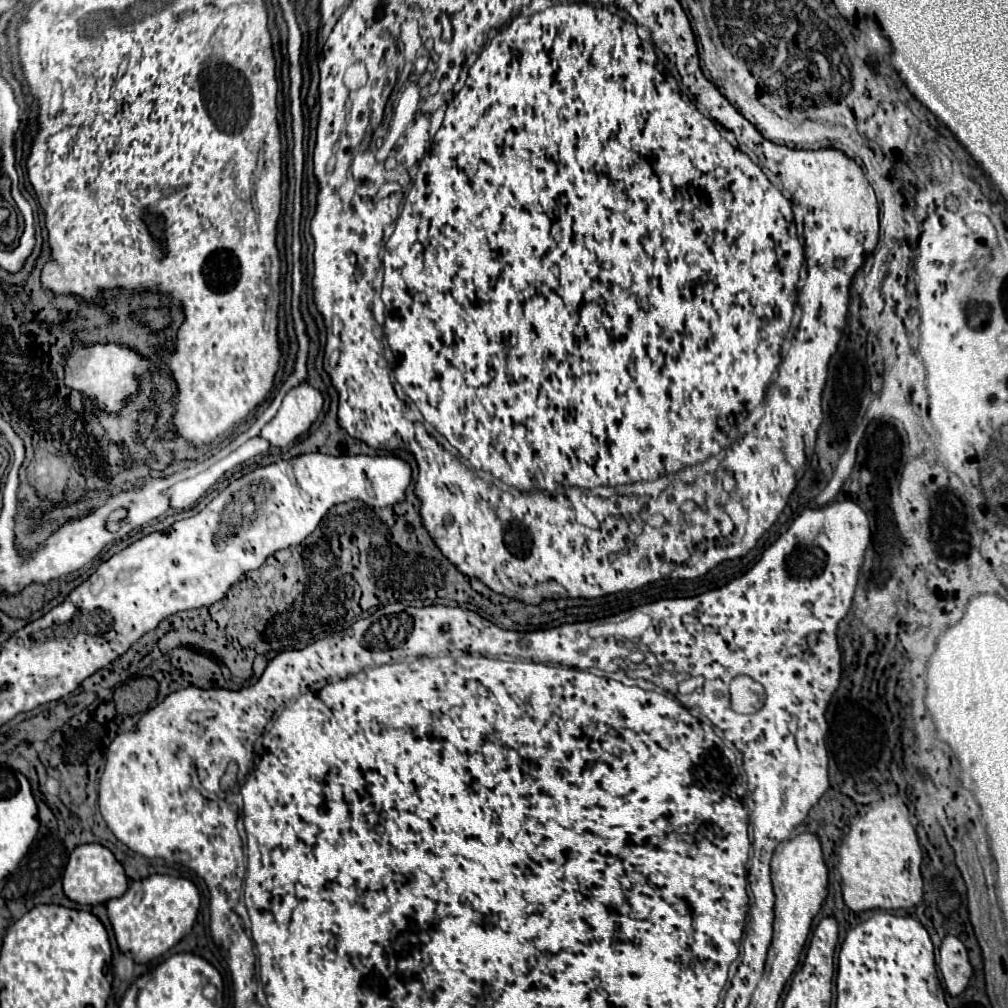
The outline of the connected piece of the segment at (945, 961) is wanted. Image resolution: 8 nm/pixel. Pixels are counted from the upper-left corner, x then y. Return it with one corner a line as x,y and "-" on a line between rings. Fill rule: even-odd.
947,935
940,946
939,971
949,995
959,995
967,987
973,967
967,957
965,945
959,938

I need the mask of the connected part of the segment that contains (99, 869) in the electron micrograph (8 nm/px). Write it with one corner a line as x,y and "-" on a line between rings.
87,843
73,849
69,855
65,875
63,875
63,891
65,895
79,903
79,905
99,905
113,897
121,897
127,891
129,879
121,867
121,863
113,857
113,853
99,845
99,843

